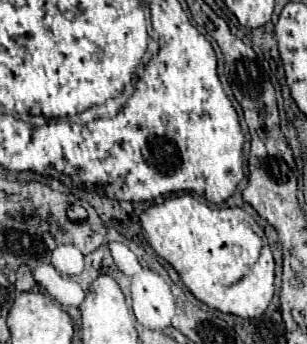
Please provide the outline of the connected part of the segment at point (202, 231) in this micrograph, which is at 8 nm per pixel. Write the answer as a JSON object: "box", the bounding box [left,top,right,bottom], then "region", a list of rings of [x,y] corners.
{"box":[141,194,275,318],"region":[[[193,194],[171,196],[159,204],[153,204],[141,214],[141,226],[149,238],[151,248],[163,256],[181,276],[181,282],[191,290],[191,294],[207,304],[209,308],[221,310],[225,314],[235,314],[241,318],[261,316],[273,298],[273,278],[275,264],[273,254],[267,244],[265,232],[259,228],[255,218],[243,208],[217,208],[205,202],[199,202]]]}

